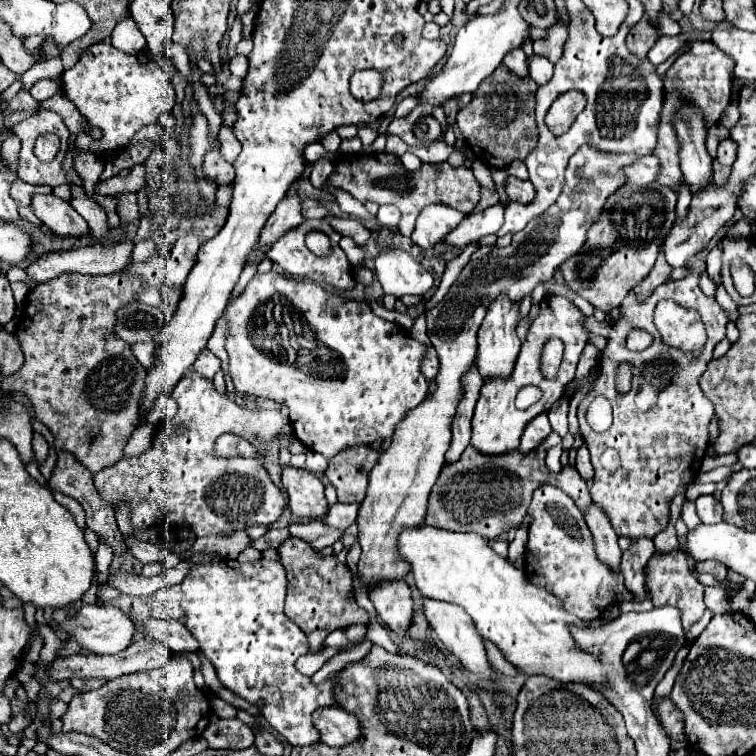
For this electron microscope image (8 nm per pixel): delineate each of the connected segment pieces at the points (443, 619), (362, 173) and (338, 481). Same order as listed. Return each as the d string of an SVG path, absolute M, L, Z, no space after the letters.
M423 597L423 615L429 621L429 627L437 633L439 641L461 659L461 663L465 667L469 667L471 671L475 671L481 677L491 677L491 667L487 663L487 655L485 655L485 647L483 641L475 629L475 623L471 623L471 617L463 611L463 607L455 605L455 603L445 603L439 599L429 599Z
M381 153L381 155L341 155L335 161L335 171L333 175L325 181L325 187L321 189L323 193L329 193L327 187L343 189L351 193L355 199L361 203L377 203L377 205L387 205L393 203L401 209L405 215L405 229L403 235L409 237L415 225L415 219L419 211L425 205L431 203L443 203L449 205L461 213L471 213L477 203L479 203L479 183L473 177L473 171L467 165L461 167L451 167L449 163L439 163L439 165L423 165L419 171L409 173L399 157L391 153Z
M363 443L363 445L353 445L353 447L343 449L341 453L337 453L329 461L329 467L327 467L325 475L327 475L329 483L337 489L339 503L361 503L363 501L365 489L367 489L369 471L375 467L375 463L379 461L379 457L381 457L381 449L373 449L371 445Z

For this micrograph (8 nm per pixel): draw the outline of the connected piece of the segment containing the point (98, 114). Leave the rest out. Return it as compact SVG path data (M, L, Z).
M95 43L83 51L79 63L61 75L63 95L85 117L87 125L103 131L99 141L91 141L87 131L79 131L75 139L77 151L109 157L113 151L121 151L131 145L133 135L151 123L159 121L159 115L171 112L175 105L175 90L159 65L151 59L127 55L115 49L111 43Z

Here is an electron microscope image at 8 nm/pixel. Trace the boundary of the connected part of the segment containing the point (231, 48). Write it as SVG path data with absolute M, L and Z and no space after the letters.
M236 18L233 26L229 30L229 44L227 49L228 60L232 59L236 53L236 45L242 40L241 32L243 29L243 23L240 19Z

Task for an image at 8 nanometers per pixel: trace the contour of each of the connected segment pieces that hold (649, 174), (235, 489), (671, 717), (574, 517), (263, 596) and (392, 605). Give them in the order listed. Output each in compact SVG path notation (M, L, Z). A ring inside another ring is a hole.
M647 155L647 157L639 157L635 163L623 167L623 173L625 173L629 185L647 185L647 183L655 181L657 167L659 167L659 161L653 155Z
M195 371L179 379L179 383L173 389L173 397L179 405L179 411L173 419L169 419L169 425L153 439L153 445L145 453L137 457L125 457L119 463L115 463L115 467L107 467L93 475L99 495L109 503L117 499L129 501L133 507L135 529L161 525L161 517L163 517L165 523L189 527L197 537L203 537L203 535L221 535L223 531L231 531L231 529L245 529L247 525L275 523L281 511L285 509L287 499L283 497L281 489L273 483L269 471L265 469L265 453L271 441L277 437L277 433L281 433L281 429L289 423L289 419L283 417L279 409L249 409L249 407L237 405L227 397L217 395L213 389L213 381L203 379ZM221 433L241 435L245 441L249 441L255 447L259 457L215 459L213 443Z
M665 699L659 703L659 721L671 739L671 749L687 747L687 739L683 735L683 715L679 715L671 699Z
M551 485L537 489L533 493L529 515L531 527L523 571L533 585L559 597L559 603L567 613L585 621L597 619L603 609L615 601L621 603L631 599L631 593L625 591L623 577L615 575L609 567L603 567L603 563L595 559L591 531L575 501L567 493Z
M221 559L211 565L193 565L179 585L161 589L157 593L153 615L183 623L187 631L199 641L201 653L215 665L217 677L223 687L247 699L249 703L259 703L261 713L269 721L269 725L275 727L291 745L313 745L319 741L319 733L311 723L311 713L317 707L335 705L333 687L339 685L339 679L327 677L323 683L313 685L309 677L297 673L295 661L299 655L307 653L309 645L303 631L285 617L283 601L285 569L279 561L257 559L253 563L239 563L235 559Z
M379 583L379 587L371 589L371 601L387 627L403 637L411 627L413 617L413 597L407 583Z

